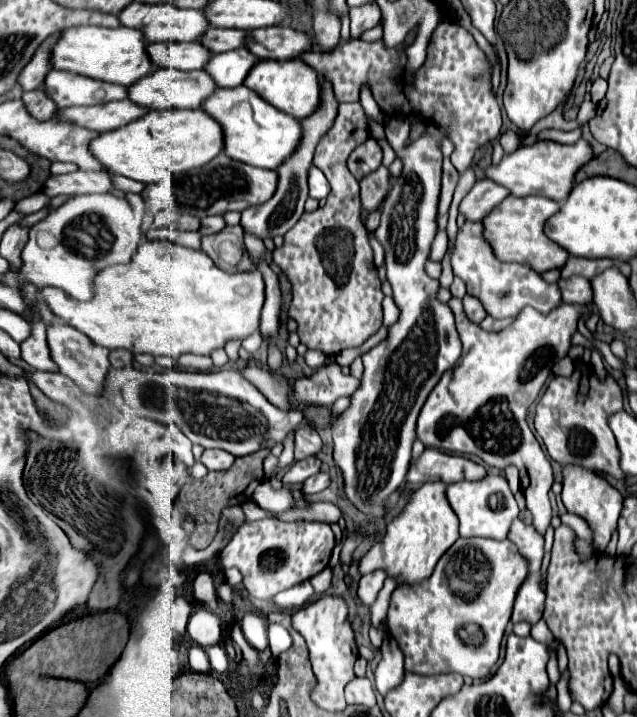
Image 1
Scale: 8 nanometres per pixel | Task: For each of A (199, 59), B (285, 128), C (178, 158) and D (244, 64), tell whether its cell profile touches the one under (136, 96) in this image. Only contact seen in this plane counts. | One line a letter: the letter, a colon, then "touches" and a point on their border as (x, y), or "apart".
A: touches (178, 69)
B: touches (208, 97)
C: touches (174, 108)
D: touches (210, 76)

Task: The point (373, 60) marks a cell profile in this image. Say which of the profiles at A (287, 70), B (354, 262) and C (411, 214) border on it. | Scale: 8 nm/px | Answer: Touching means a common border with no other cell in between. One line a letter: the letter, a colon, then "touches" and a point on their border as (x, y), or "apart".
A: touches (308, 65)
B: touches (348, 102)
C: touches (439, 124)

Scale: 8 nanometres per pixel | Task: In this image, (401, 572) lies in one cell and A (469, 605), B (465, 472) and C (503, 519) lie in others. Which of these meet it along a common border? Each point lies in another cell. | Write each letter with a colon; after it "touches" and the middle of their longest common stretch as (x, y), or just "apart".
A: touches (433, 568)
B: touches (431, 481)
C: touches (453, 510)

